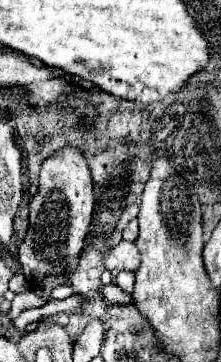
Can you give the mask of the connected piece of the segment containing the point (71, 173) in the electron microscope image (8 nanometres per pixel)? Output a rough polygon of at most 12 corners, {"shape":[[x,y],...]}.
{"shape":[[80,150],[42,164],[18,254],[30,284],[76,270],[94,192]]}

